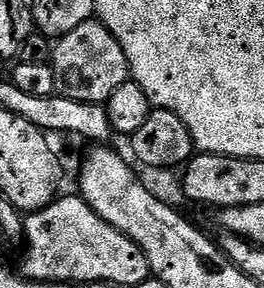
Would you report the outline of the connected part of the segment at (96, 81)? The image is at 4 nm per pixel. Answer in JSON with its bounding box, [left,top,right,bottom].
[51,19,130,105]

